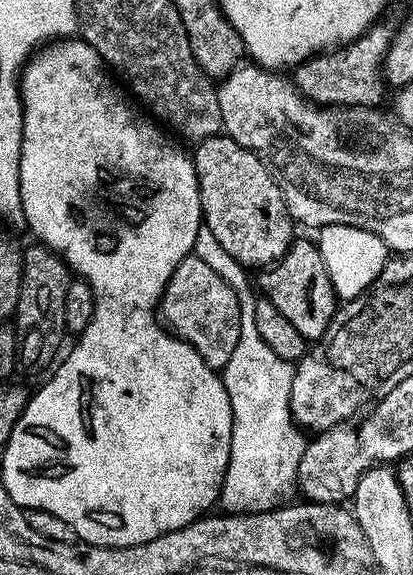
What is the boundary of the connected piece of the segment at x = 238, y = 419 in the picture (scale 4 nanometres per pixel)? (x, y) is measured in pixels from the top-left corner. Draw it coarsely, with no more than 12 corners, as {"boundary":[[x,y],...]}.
{"boundary":[[198,226],[191,249],[238,295],[223,369],[233,410],[219,503],[271,511],[307,442],[295,367],[259,337],[248,270]]}

